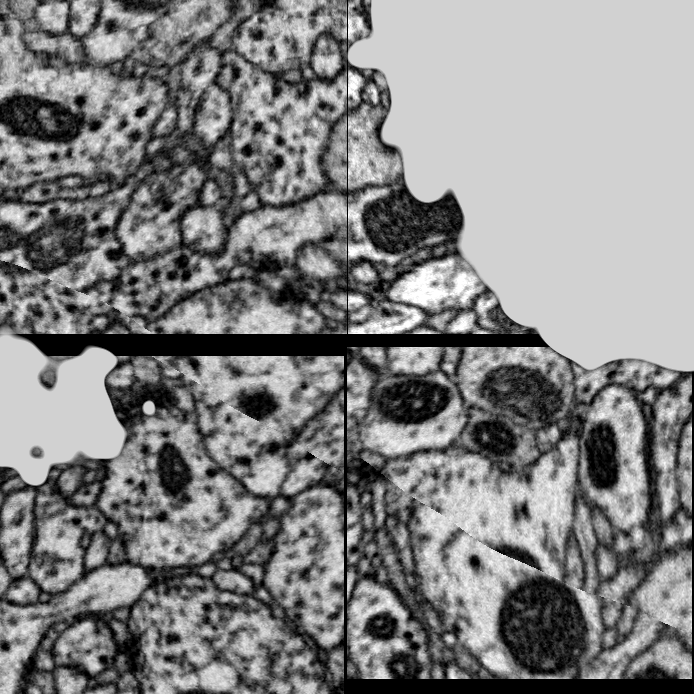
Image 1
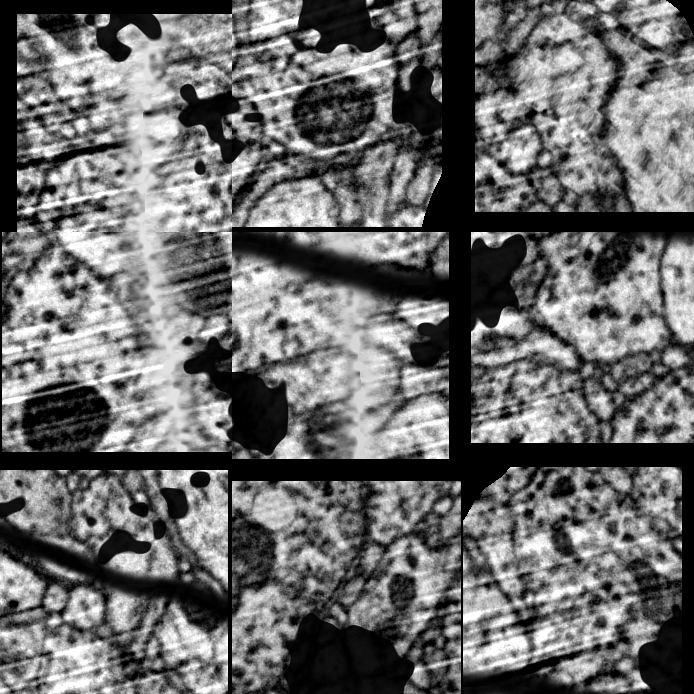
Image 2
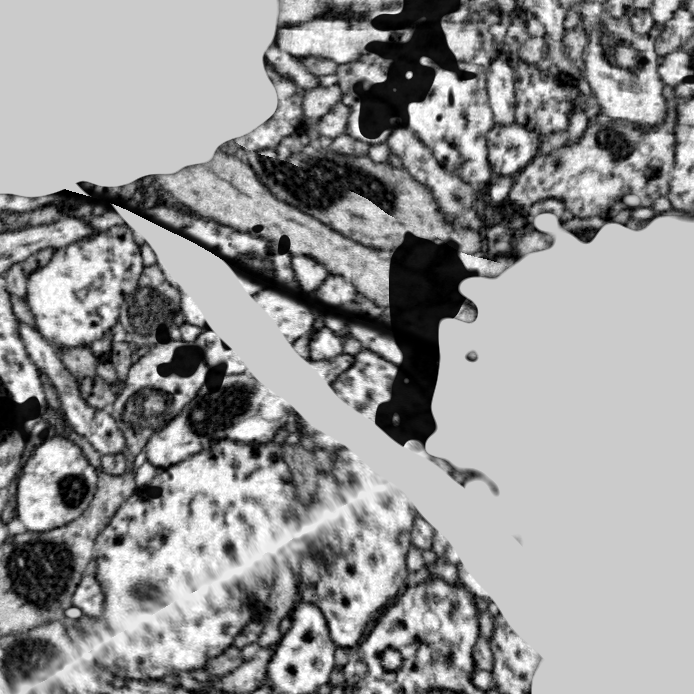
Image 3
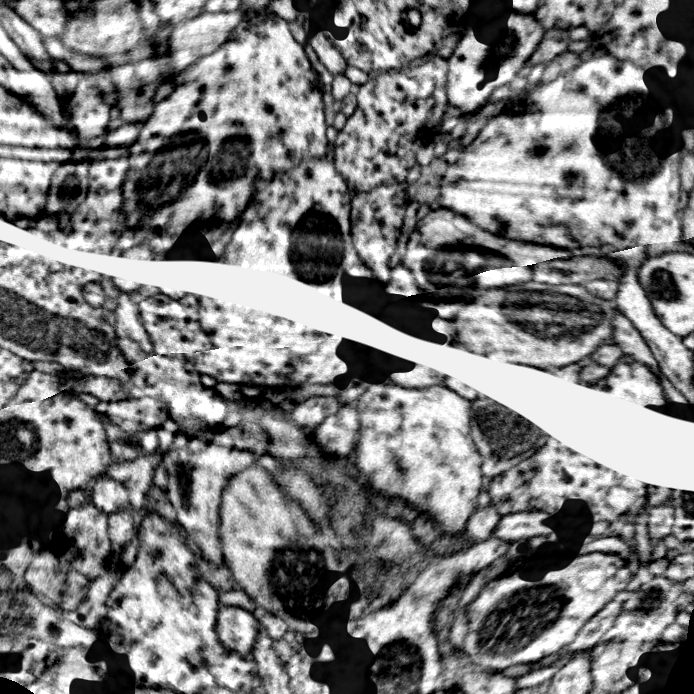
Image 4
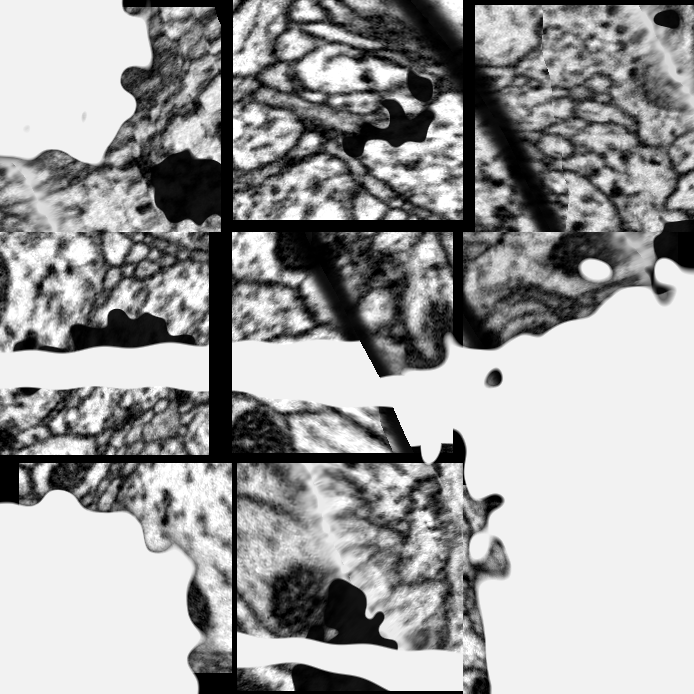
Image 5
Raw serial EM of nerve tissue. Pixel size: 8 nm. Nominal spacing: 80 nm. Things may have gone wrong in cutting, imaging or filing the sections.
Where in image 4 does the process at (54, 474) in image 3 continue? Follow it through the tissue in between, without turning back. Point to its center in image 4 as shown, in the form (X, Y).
(679, 284)

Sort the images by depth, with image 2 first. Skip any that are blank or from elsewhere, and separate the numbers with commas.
2, 1, 5, 4, 3

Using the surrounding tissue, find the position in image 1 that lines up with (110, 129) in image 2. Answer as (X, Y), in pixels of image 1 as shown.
(138, 153)

